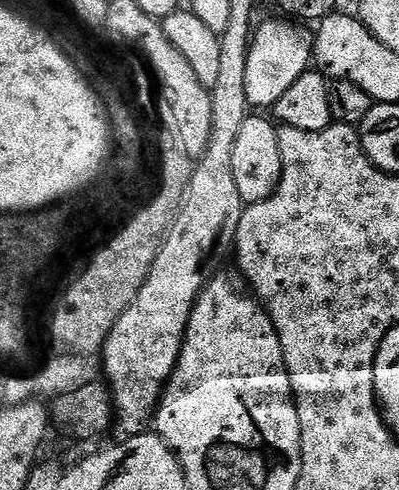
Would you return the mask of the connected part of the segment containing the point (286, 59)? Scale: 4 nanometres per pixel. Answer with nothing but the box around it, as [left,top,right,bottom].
[247,19,314,107]

